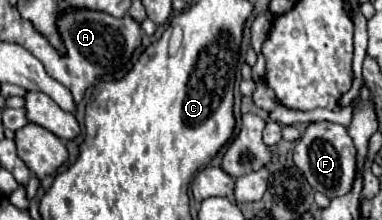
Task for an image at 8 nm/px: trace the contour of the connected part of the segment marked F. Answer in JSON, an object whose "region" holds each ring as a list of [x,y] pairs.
{"region":[[[311,122],[303,136],[297,140],[293,150],[295,166],[305,174],[305,180],[311,184],[313,190],[327,194],[329,198],[343,196],[351,190],[353,178],[357,174],[355,166],[355,146],[347,134],[347,128],[335,122]]]}

